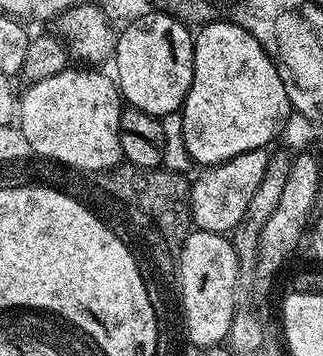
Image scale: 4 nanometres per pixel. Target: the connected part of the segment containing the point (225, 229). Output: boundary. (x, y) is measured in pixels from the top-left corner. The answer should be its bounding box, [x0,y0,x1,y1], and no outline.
[190,148,271,235]

